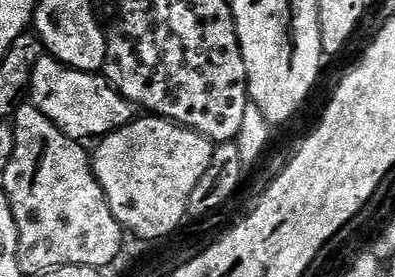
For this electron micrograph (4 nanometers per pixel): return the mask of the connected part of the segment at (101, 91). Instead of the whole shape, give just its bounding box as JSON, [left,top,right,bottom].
[29,55,137,143]

